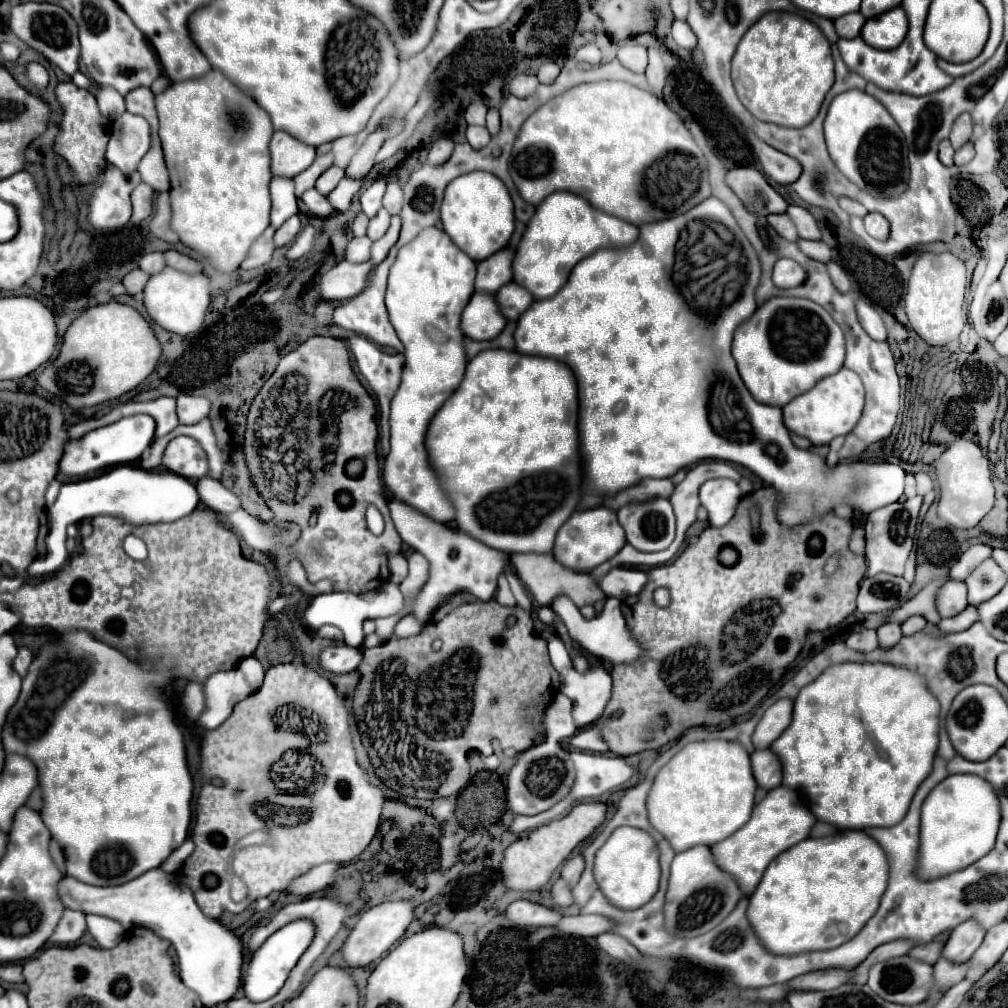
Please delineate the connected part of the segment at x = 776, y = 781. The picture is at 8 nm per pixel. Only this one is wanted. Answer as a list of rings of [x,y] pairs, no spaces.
[[[770,749],[754,751],[750,755],[750,761],[752,761],[752,775],[754,775],[758,787],[770,791],[770,789],[780,785],[780,781],[782,781],[782,767],[778,763],[778,757]]]

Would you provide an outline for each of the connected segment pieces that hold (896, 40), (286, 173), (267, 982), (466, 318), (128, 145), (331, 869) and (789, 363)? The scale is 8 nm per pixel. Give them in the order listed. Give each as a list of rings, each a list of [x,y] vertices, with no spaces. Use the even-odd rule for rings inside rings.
[[[894,7],[874,19],[868,19],[860,37],[874,49],[896,49],[906,37],[908,21],[902,7]]]
[[[276,131],[270,139],[270,157],[272,157],[272,175],[292,179],[302,173],[316,157],[314,147],[298,143],[298,139]]]
[[[294,921],[282,929],[278,929],[276,933],[272,933],[250,957],[250,961],[244,967],[244,977],[242,977],[242,995],[250,1001],[266,1001],[270,997],[274,997],[280,987],[284,985],[290,969],[296,965],[296,961],[300,959],[300,955],[306,951],[306,947],[310,945],[314,937],[314,925],[310,921]]]
[[[472,295],[460,319],[462,335],[474,341],[494,339],[504,325],[506,319],[498,315],[498,307],[494,307],[494,295]]]
[[[124,113],[112,125],[112,137],[106,151],[106,161],[118,167],[124,175],[136,171],[140,159],[150,149],[150,127],[140,115]]]
[[[326,863],[326,865],[318,865],[314,869],[310,869],[306,875],[298,877],[286,891],[292,895],[312,895],[322,891],[324,887],[328,887],[338,871],[340,865],[336,863]]]
[[[772,297],[764,301],[762,305],[758,305],[754,315],[736,329],[732,341],[732,355],[738,363],[738,371],[744,385],[748,387],[748,391],[754,395],[756,401],[774,407],[784,407],[790,399],[814,387],[814,383],[818,383],[822,377],[840,371],[844,365],[844,353],[846,353],[844,333],[838,327],[838,323],[830,317],[830,313],[818,303],[810,299],[798,299],[798,297]]]

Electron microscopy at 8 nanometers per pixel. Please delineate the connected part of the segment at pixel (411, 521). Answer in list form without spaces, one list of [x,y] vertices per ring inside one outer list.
[[[396,499],[390,501],[390,513],[392,521],[396,525],[398,535],[406,545],[420,551],[430,561],[430,575],[424,587],[418,591],[414,599],[410,599],[410,615],[416,617],[420,623],[428,623],[434,615],[434,611],[446,603],[450,597],[458,593],[472,593],[480,601],[492,599],[496,591],[498,575],[504,571],[508,553],[490,549],[484,543],[478,543],[476,539],[470,539],[470,535],[462,535],[462,531],[434,523],[426,519],[422,513],[414,511],[412,507],[406,507],[404,503],[398,503]]]

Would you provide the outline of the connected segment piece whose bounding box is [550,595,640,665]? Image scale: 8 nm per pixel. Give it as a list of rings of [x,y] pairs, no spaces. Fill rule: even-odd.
[[[556,595],[552,599],[552,605],[550,605],[556,615],[564,621],[564,625],[568,627],[568,633],[574,637],[574,639],[580,639],[582,641],[582,647],[588,647],[592,649],[590,653],[598,657],[598,661],[602,663],[610,663],[610,665],[618,665],[618,663],[632,663],[634,659],[640,657],[640,647],[638,643],[632,639],[628,627],[626,627],[626,621],[624,621],[624,615],[620,611],[620,601],[614,597],[608,597],[606,599],[604,608],[601,614],[597,615],[595,619],[588,621],[580,615],[578,607],[574,605],[574,601],[570,601],[568,595]]]

